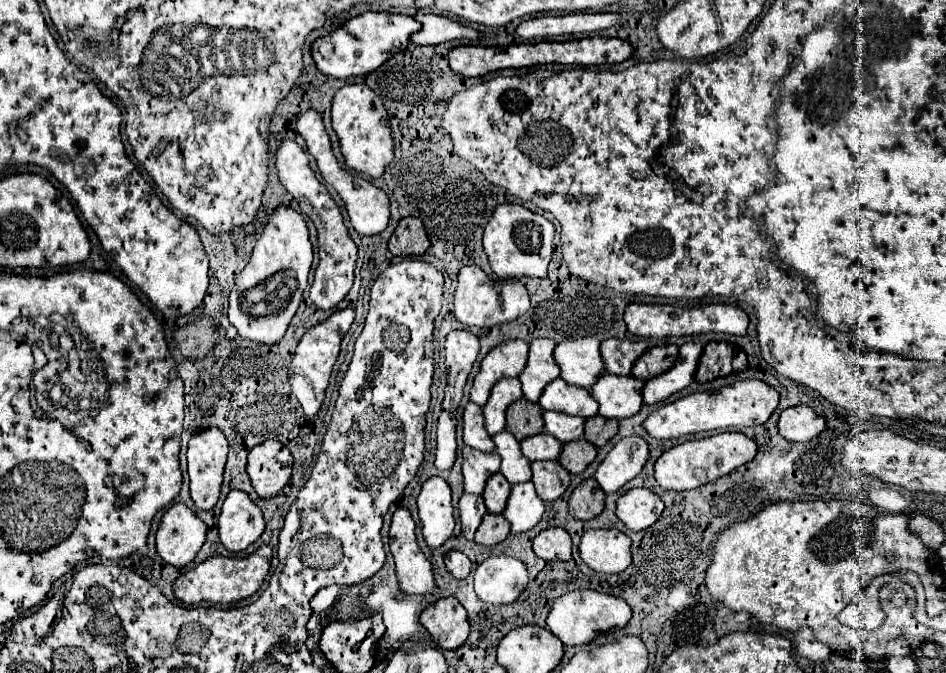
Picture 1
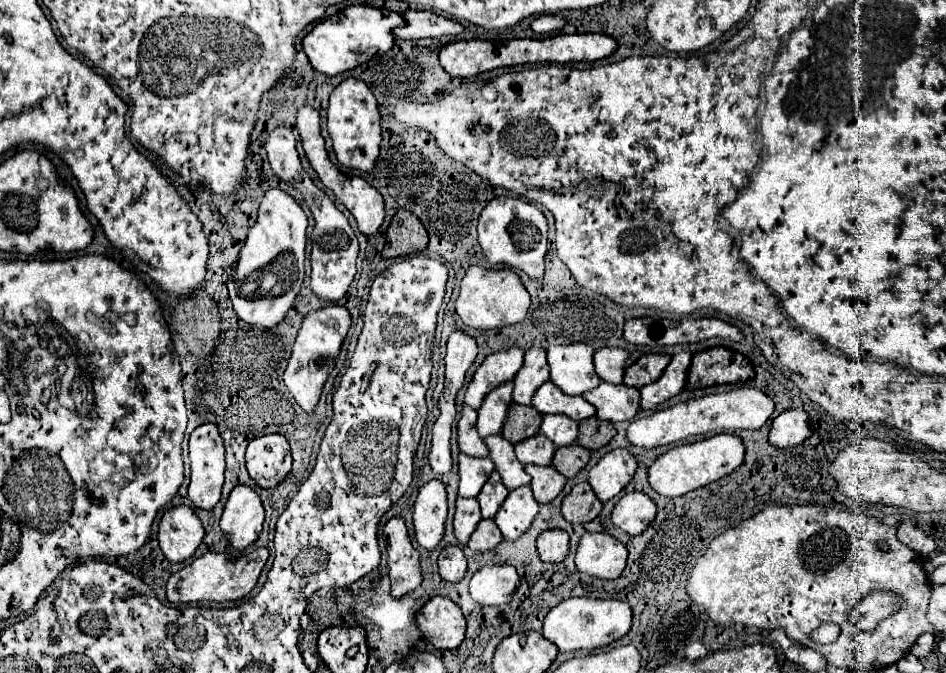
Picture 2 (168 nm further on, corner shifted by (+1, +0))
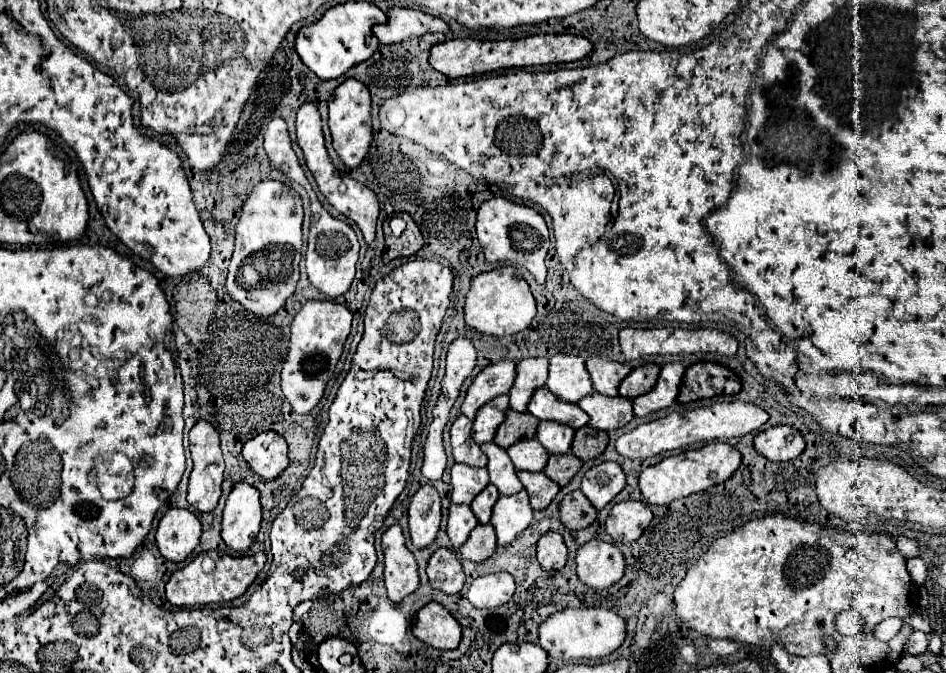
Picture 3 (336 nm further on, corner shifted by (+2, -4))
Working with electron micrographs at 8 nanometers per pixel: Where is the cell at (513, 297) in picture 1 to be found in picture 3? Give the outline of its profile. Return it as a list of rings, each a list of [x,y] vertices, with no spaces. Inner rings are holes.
[[[502,266],[490,272],[482,272],[472,280],[464,302],[464,318],[470,328],[492,336],[506,336],[528,328],[534,316],[536,300],[518,268]]]

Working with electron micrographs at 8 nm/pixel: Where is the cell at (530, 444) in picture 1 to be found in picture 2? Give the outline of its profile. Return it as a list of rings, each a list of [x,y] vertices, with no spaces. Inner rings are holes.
[[[535,434],[523,442],[515,444],[515,454],[521,464],[537,464],[537,466],[549,466],[555,454],[555,446],[549,438],[543,434]]]

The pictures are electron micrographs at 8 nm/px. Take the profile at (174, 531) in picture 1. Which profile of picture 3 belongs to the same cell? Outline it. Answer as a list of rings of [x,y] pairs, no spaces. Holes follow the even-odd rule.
[[[170,508],[158,524],[156,544],[166,560],[184,562],[198,546],[200,534],[200,520],[190,510]]]

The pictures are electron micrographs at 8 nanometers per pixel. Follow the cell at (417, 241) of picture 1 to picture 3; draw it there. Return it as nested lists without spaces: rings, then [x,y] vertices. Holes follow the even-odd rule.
[[[406,214],[404,216],[406,220],[406,230],[402,232],[400,238],[396,238],[390,228],[388,228],[388,222],[384,224],[384,236],[386,236],[386,252],[382,256],[382,260],[388,264],[390,260],[394,258],[408,258],[412,254],[416,254],[422,246],[424,246],[424,240],[422,240],[422,234],[416,226],[416,222]]]

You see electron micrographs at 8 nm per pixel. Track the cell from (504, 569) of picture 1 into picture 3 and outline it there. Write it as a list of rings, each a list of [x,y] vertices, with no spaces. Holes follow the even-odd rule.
[[[508,572],[486,574],[486,576],[478,576],[470,584],[466,598],[476,608],[498,608],[512,598],[514,588],[516,588],[514,578]]]

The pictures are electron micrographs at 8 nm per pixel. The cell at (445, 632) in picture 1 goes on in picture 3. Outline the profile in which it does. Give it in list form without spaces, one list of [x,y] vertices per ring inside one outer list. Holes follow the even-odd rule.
[[[430,602],[420,608],[412,632],[418,640],[438,650],[452,650],[462,638],[462,626],[438,602]]]

